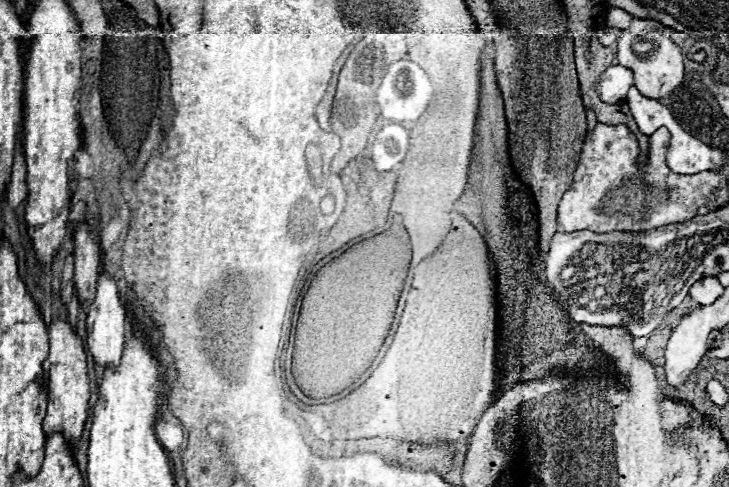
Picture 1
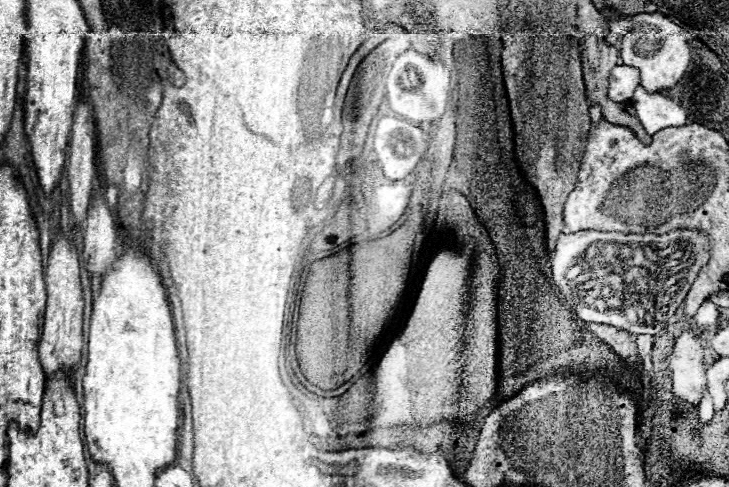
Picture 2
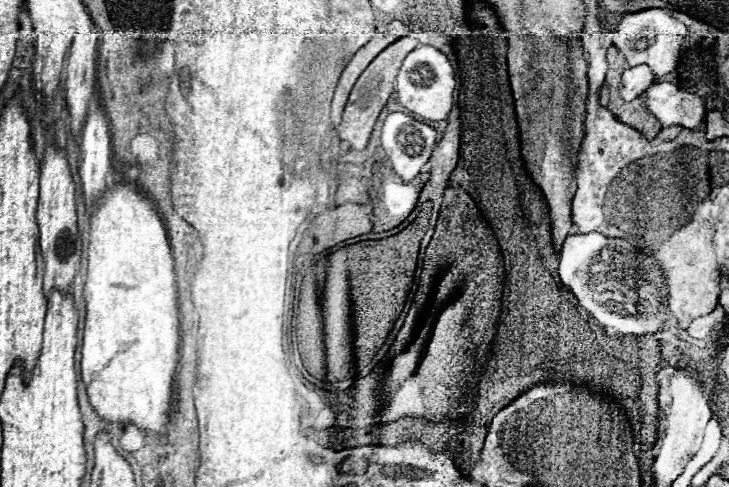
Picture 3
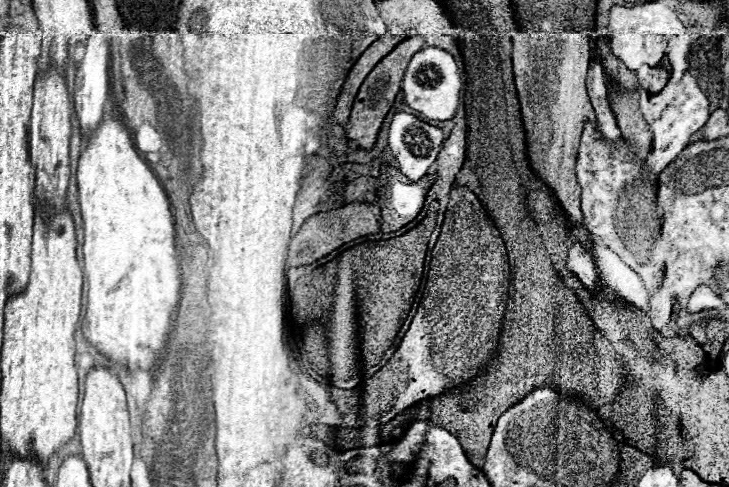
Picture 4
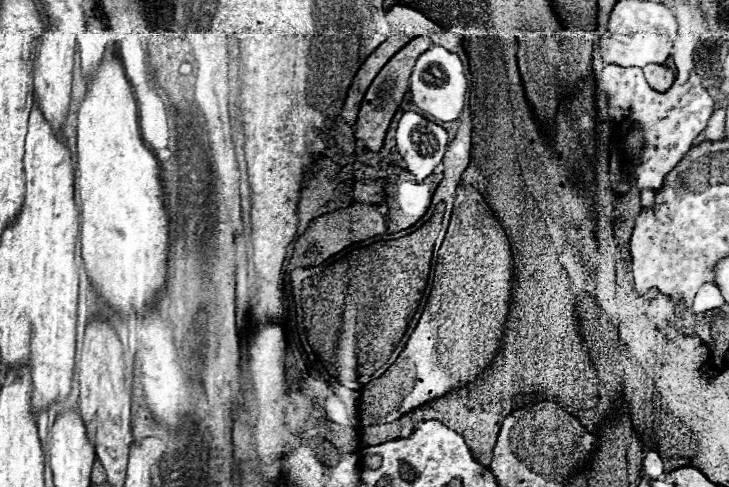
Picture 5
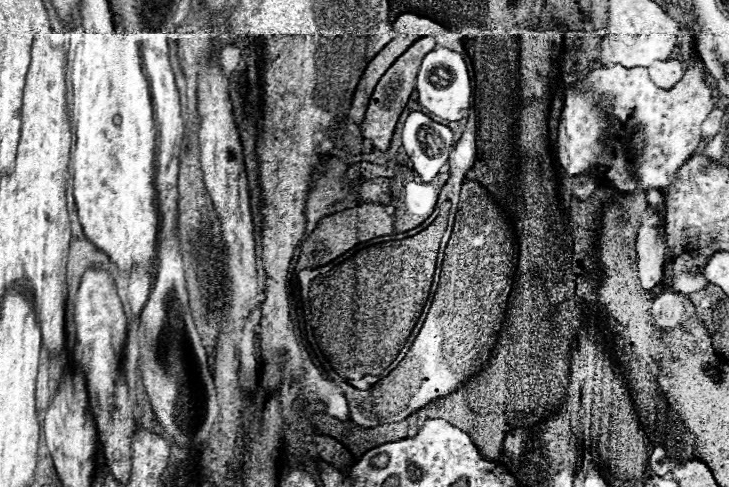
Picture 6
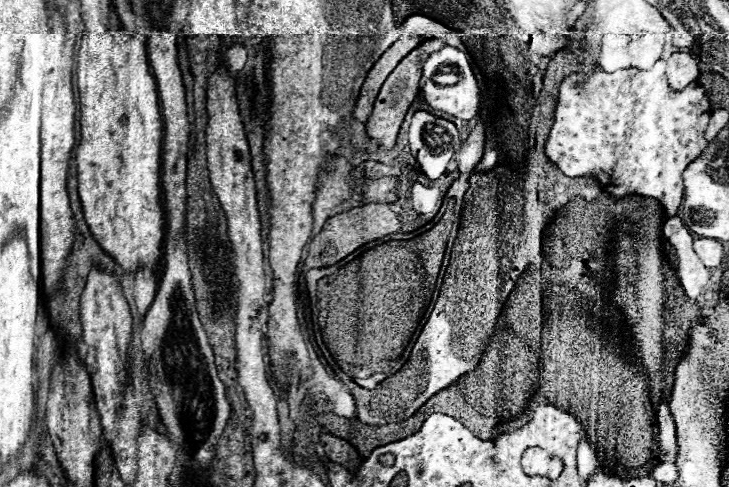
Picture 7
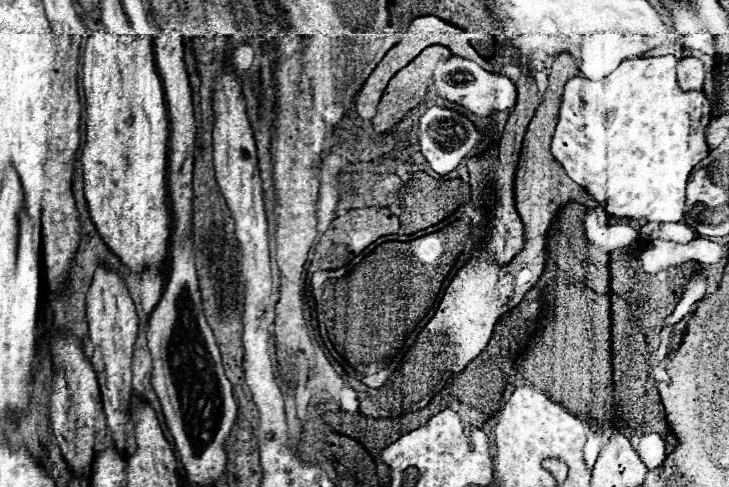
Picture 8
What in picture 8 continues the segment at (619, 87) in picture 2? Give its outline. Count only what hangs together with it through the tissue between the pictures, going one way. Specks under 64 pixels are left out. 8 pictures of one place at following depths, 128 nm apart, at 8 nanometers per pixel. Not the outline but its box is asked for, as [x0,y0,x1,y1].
[676,56,706,90]

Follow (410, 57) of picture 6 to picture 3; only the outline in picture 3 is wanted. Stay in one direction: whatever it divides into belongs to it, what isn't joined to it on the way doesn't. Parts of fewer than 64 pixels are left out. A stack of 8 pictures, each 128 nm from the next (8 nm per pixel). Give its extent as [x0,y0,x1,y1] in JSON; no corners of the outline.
[338,29,418,150]

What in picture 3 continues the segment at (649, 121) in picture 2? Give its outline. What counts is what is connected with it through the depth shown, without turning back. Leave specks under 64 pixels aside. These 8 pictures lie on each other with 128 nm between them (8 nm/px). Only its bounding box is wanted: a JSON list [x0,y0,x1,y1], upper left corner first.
[644,84,704,128]

